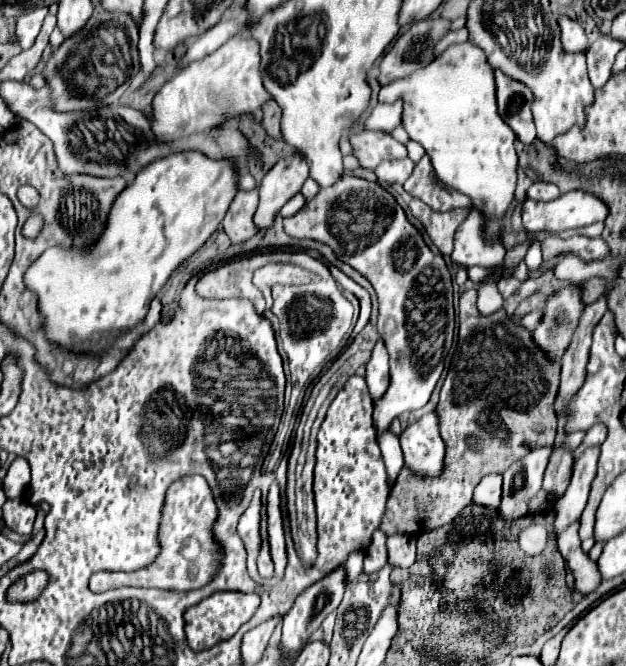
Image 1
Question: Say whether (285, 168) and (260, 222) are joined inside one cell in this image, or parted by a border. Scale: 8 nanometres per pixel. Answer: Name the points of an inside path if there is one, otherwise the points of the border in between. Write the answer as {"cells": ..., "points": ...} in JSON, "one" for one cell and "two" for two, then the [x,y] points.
{"cells":"one","points":[[269,193]]}

